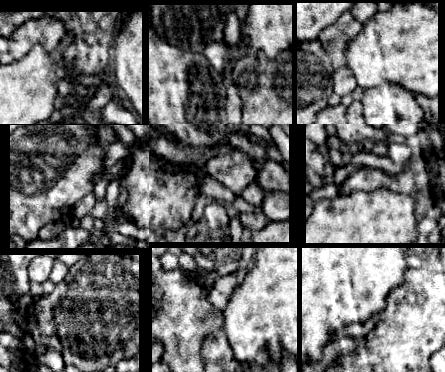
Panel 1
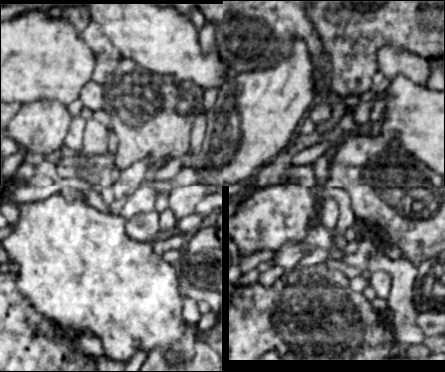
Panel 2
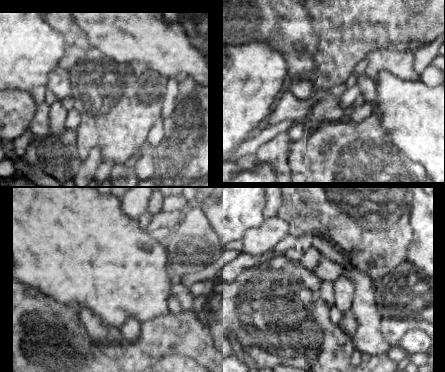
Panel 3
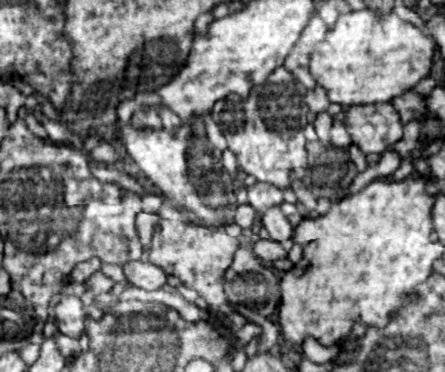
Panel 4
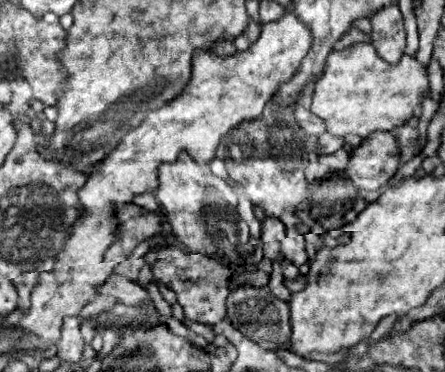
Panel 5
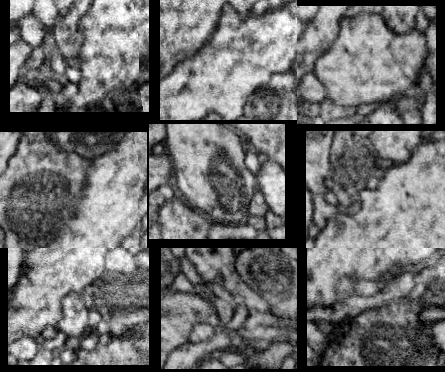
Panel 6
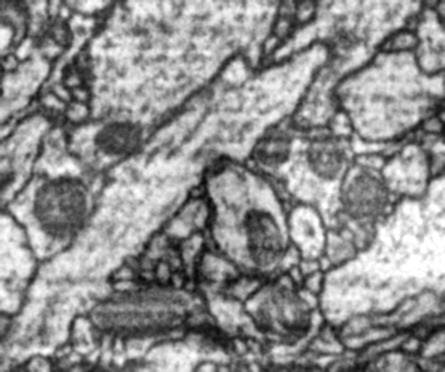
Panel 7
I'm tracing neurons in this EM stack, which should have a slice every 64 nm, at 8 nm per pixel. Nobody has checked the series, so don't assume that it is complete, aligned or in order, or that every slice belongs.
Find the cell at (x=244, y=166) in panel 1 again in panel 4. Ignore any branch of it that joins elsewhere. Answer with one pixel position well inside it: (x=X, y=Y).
(x=245, y=217)

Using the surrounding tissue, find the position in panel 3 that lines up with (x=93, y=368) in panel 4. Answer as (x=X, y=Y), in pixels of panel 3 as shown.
(x=326, y=349)

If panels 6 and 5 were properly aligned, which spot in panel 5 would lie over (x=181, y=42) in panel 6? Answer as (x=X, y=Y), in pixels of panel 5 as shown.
(x=151, y=90)

